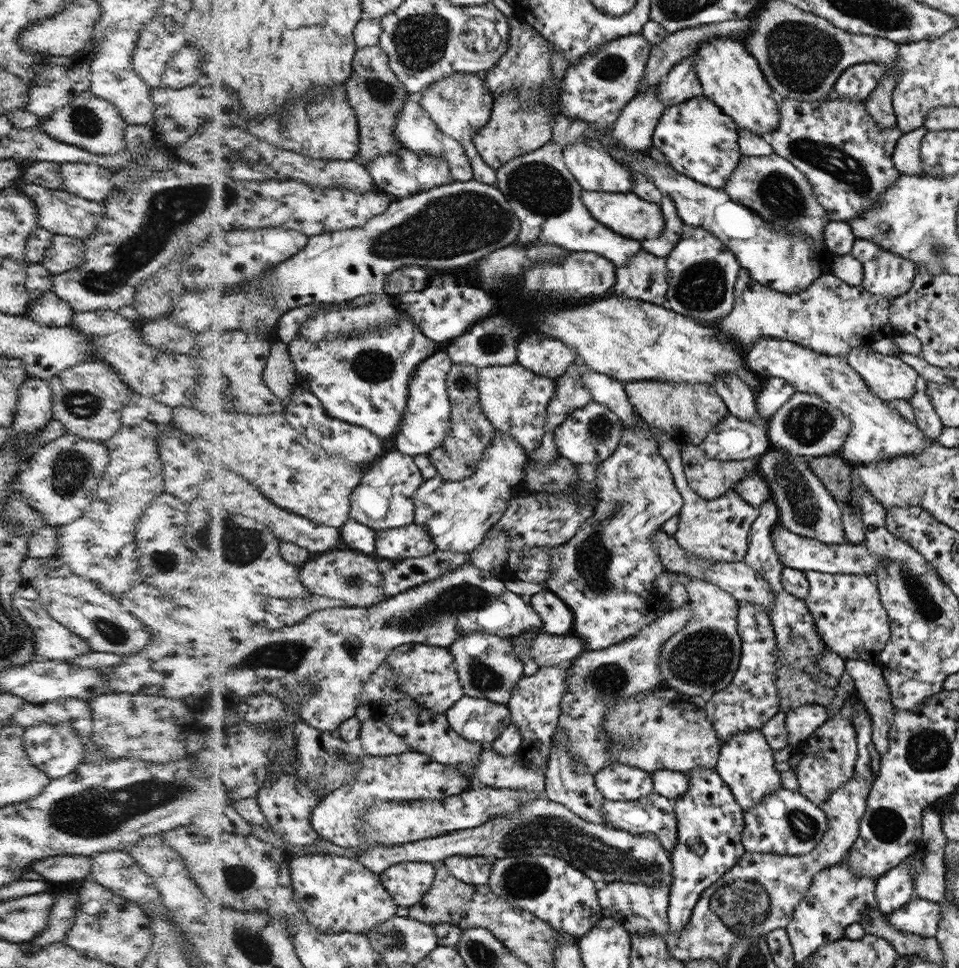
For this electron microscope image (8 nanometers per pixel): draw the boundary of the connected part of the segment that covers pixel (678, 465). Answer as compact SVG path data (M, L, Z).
M655 427L654 430L659 443L658 454L662 455L668 463L672 482L674 482L674 486L680 492L682 502L684 502L679 512L680 522L678 522L678 528L674 534L675 539L688 553L694 553L696 557L702 557L702 559L716 562L742 561L746 558L750 546L751 527L759 518L758 506L764 504L766 500L773 499L766 477L755 471L751 477L739 481L730 491L726 491L718 499L703 499L688 485L683 469L681 445L676 443L663 429Z

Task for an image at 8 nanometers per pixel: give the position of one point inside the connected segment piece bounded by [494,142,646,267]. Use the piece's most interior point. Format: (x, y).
(548, 200)

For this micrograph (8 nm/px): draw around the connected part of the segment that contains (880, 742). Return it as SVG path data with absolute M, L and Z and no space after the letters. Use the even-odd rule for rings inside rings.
M846 659L845 672L855 682L857 698L866 706L871 718L873 731L871 739L880 756L888 751L890 739L888 732L892 728L897 708L890 698L888 684L882 675L882 669L875 662Z

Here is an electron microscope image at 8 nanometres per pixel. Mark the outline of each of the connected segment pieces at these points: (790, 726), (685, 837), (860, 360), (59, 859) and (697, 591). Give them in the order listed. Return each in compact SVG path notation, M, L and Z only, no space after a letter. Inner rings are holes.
M806 704L787 712L785 726L789 746L798 749L815 730L828 720L827 709L820 704Z
M698 768L686 772L686 776L690 782L690 789L682 799L674 801L675 816L678 820L678 843L671 853L671 860L674 862L674 879L670 886L670 910L667 912L670 922L668 932L676 936L682 933L690 922L693 908L704 890L716 880L720 880L722 874L726 874L746 852L742 842L745 828L744 811L736 801L731 786L712 768Z
M860 346L846 357L849 365L863 377L871 391L884 401L896 398L908 401L920 386L918 372L898 356L883 355Z
M75 855L48 856L32 861L30 872L38 872L44 880L54 886L64 885L66 881L86 878L92 872L92 858Z
M684 574L684 586L689 596L686 604L692 610L691 622L682 631L672 635L664 643L661 654L663 685L690 697L699 696L709 700L710 696L732 684L739 662L742 658L742 635L739 632L739 602L730 592L712 586L707 581L695 578L692 574Z

